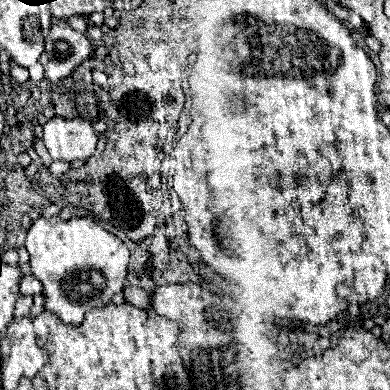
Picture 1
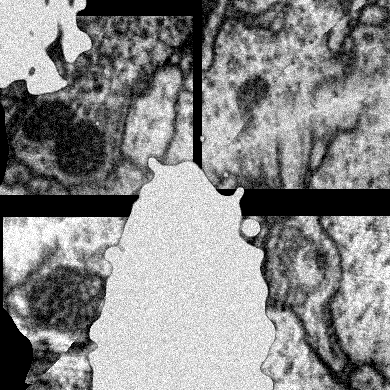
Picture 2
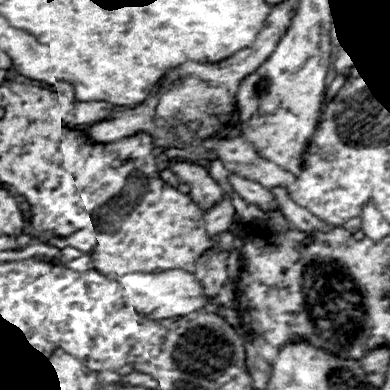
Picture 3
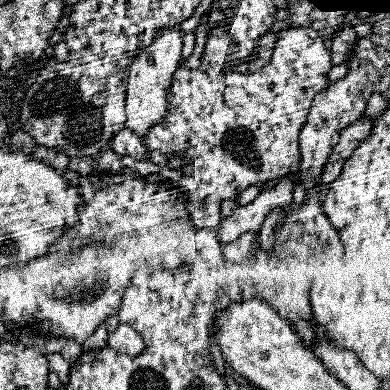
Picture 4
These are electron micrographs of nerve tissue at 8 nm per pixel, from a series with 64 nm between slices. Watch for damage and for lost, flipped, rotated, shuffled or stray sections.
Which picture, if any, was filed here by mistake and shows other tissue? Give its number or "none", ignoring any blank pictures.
1

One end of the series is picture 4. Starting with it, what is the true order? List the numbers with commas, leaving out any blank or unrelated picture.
4, 2, 3

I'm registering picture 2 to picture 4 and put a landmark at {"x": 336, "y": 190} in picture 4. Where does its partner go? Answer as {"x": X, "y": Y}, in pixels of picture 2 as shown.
{"x": 317, "y": 180}

